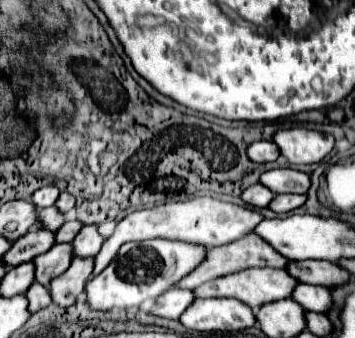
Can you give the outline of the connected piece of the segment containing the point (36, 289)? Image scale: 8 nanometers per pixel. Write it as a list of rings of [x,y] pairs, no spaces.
[[[33,283],[33,285],[27,289],[25,297],[27,297],[27,301],[29,301],[29,305],[27,305],[29,313],[37,313],[39,309],[43,309],[43,307],[47,307],[47,305],[51,303],[51,297],[49,297],[47,287],[43,287],[43,285],[39,285],[39,283]]]

